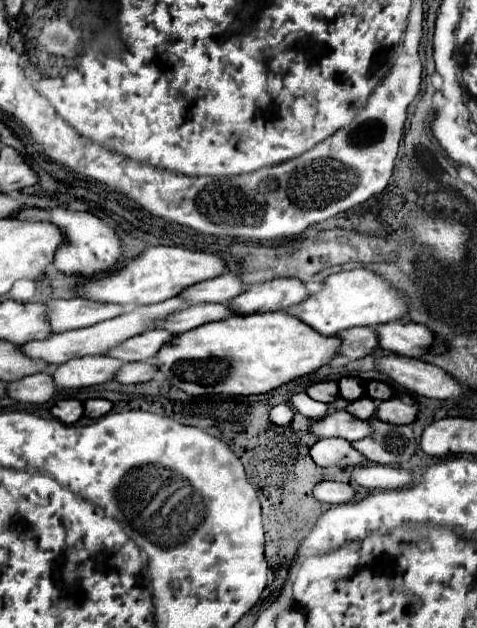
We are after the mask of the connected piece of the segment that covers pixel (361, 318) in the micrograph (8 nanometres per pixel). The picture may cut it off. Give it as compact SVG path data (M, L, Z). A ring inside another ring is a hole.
M356 268L350 272L330 274L324 280L320 292L308 296L304 302L296 306L290 306L288 314L296 316L316 332L324 336L332 336L340 330L354 328L354 326L378 326L384 322L402 320L406 314L406 302L400 294L396 294L392 286L388 286L384 278L380 278L370 270Z

